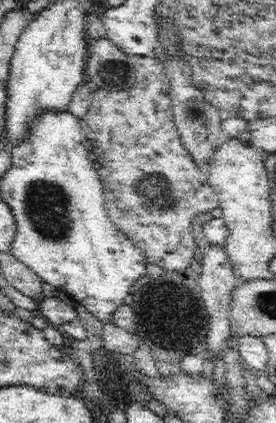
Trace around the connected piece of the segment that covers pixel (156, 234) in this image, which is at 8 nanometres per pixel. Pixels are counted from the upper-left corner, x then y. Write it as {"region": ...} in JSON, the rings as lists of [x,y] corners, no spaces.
{"region":[[[152,55],[137,58],[136,86],[129,90],[107,92],[97,89],[91,92],[92,104],[84,120],[93,130],[94,142],[101,144],[105,164],[98,167],[105,195],[108,217],[144,250],[152,264],[171,272],[185,270],[192,264],[197,236],[192,231],[193,217],[200,212],[218,206],[218,196],[213,193],[206,169],[196,162],[180,137],[174,122],[170,83],[163,62]]]}

